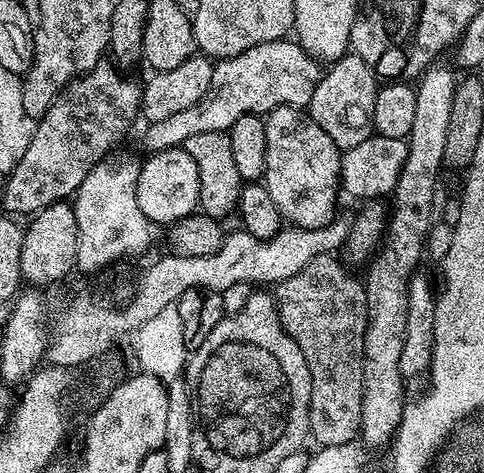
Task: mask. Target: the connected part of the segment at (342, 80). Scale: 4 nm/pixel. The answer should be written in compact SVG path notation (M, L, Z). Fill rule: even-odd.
M346 54L340 60L331 61L332 68L323 73L318 82L318 86L314 90L314 98L307 106L312 120L318 122L318 126L322 126L322 130L326 130L326 134L330 134L330 138L342 150L347 150L358 146L358 142L366 142L368 136L373 135L374 129L374 98L376 97L376 89L378 87L378 77L370 66L366 66L366 62L362 62L362 58L358 58L355 54Z

